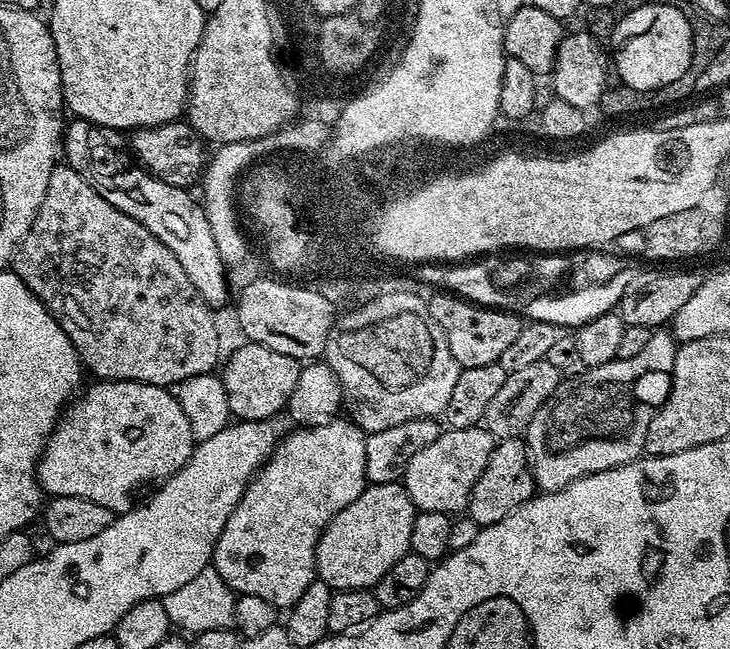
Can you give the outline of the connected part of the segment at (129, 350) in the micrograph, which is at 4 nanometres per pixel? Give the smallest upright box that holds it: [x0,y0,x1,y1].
[10,162,221,386]

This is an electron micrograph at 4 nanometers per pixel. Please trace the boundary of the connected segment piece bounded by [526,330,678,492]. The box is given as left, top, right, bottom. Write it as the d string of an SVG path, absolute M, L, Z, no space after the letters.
M656 330L650 342L646 342L645 348L634 354L634 358L617 358L597 368L589 368L581 376L561 379L558 390L554 390L542 410L530 418L526 433L532 479L540 492L557 492L578 478L598 474L602 470L614 470L645 455L646 430L650 430L654 408L648 405L652 396L644 387L648 384L648 376L656 376L657 382L663 386L671 385L677 347L678 341L671 331Z

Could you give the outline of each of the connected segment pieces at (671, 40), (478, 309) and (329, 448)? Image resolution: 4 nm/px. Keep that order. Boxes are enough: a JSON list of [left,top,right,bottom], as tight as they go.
[[610,4,692,92],[427,290,522,367],[211,418,368,610]]

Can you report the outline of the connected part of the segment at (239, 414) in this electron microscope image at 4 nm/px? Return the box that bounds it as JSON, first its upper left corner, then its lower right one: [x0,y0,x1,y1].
[222,342,301,420]

